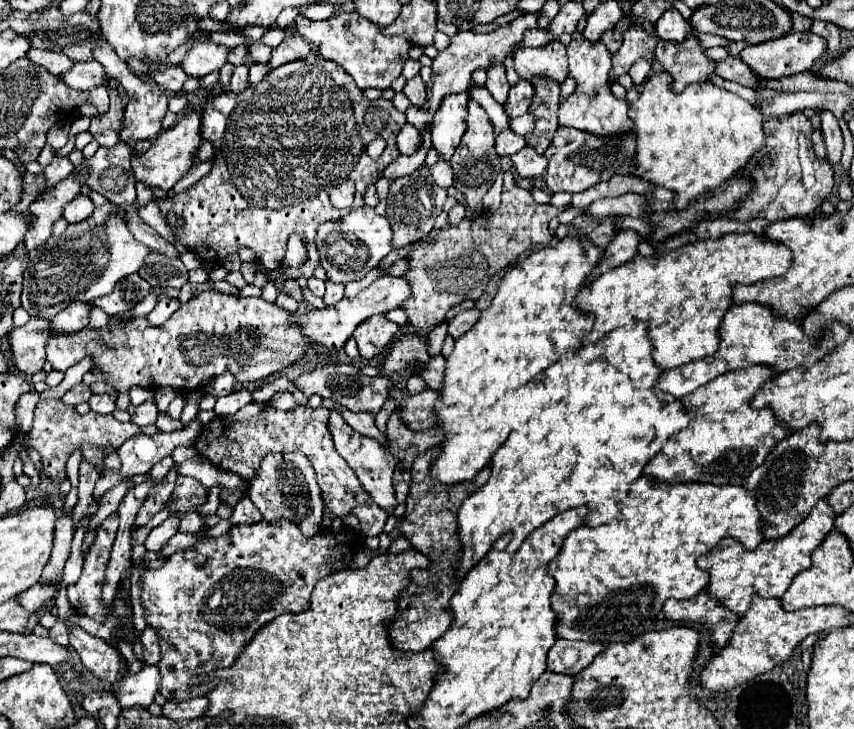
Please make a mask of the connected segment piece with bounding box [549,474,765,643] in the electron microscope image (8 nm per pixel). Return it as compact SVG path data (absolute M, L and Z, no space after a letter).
M644 474L641 477L637 477L629 485L629 493L621 501L621 505L619 505L619 517L617 517L617 521L603 524L609 525L597 525L599 527L587 527L587 525L583 525L583 527L571 531L569 537L565 539L563 549L559 551L559 555L549 563L549 573L555 579L555 591L553 591L553 597L551 597L551 607L553 607L553 611L557 611L561 615L561 621L557 623L557 637L559 639L563 637L563 639L581 639L581 641L619 643L619 641L633 641L635 637L641 637L649 629L651 619L655 619L657 613L661 613L661 607L663 607L663 603L667 599L671 599L671 597L673 599L691 599L691 597L695 597L699 591L703 591L709 585L709 573L705 569L697 567L697 559L701 555L707 555L713 547L717 547L717 543L725 535L731 535L737 541L741 541L745 545L745 549L755 549L763 541L763 527L765 527L765 523L761 521L761 515L757 511L755 493L749 491L749 489L745 489L743 485L711 485L711 483L695 483L695 481L667 485L667 483L654 481Z

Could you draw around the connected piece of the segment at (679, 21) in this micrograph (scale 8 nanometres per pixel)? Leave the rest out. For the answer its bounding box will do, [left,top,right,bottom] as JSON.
[655,9,693,41]

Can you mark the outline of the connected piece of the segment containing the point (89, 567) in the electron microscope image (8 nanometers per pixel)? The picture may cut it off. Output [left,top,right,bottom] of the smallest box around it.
[67,513,119,623]

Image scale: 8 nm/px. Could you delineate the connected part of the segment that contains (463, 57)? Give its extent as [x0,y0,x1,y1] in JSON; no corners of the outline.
[405,13,539,131]

